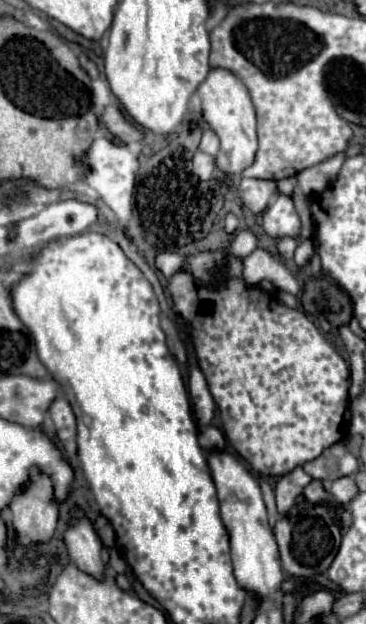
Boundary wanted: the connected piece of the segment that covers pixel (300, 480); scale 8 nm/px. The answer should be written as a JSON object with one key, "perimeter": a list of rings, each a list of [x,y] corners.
{"perimeter":[[[296,467],[292,473],[280,477],[276,485],[276,505],[282,515],[288,513],[288,509],[296,503],[296,499],[302,495],[304,487],[312,481],[310,475],[306,475],[300,467]]]}

